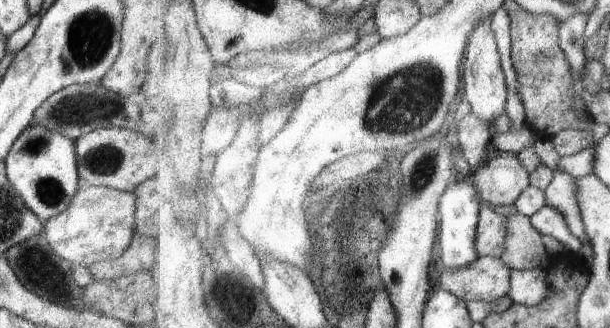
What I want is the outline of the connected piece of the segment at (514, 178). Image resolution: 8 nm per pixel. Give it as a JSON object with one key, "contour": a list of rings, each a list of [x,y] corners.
{"contour":[[[501,152],[472,175],[482,197],[493,205],[517,205],[522,193],[531,185],[529,174],[517,155]]]}

